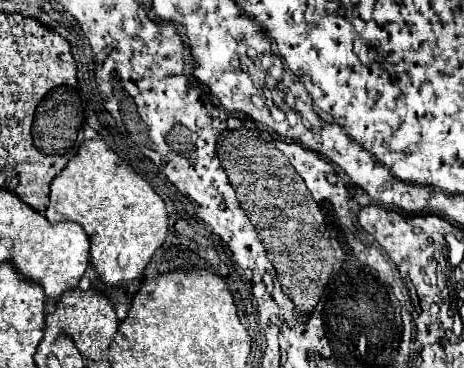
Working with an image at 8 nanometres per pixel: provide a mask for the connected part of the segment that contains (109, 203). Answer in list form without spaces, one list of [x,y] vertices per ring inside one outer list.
[[[100,138],[84,140],[72,160],[62,168],[62,172],[50,184],[50,204],[44,210],[50,222],[78,222],[90,238],[92,264],[106,284],[122,284],[142,276],[152,254],[162,246],[168,232],[168,212],[162,198],[152,190],[152,186],[132,170],[130,164],[118,158],[118,154]]]

